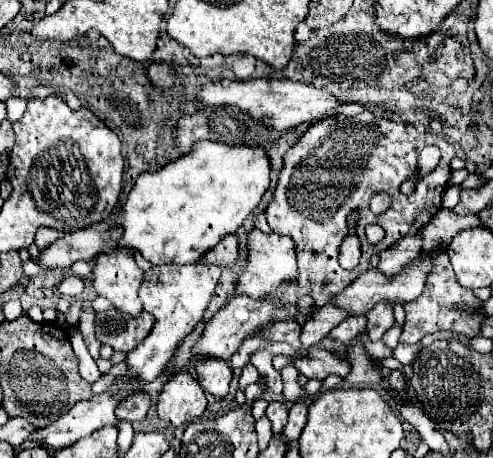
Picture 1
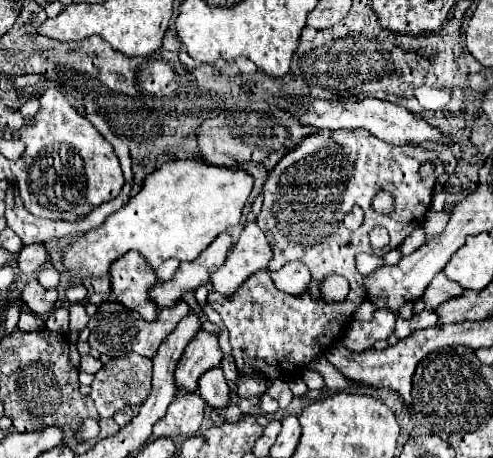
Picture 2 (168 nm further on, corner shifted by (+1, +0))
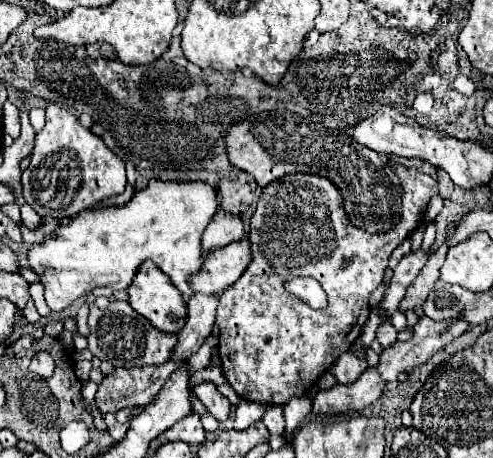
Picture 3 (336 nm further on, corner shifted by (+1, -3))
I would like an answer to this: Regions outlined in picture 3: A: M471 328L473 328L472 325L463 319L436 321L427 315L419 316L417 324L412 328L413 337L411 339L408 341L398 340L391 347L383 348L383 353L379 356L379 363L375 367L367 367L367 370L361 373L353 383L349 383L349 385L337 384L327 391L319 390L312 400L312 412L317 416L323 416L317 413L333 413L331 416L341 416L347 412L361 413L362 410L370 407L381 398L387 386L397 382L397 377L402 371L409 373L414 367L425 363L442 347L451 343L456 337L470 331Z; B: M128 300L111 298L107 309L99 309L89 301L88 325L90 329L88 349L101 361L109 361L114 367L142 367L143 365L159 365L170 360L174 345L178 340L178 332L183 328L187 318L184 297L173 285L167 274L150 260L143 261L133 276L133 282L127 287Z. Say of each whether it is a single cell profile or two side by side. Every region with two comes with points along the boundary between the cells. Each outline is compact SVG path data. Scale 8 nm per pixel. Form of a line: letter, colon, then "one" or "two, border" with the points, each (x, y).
A: one
B: two, border (128, 300), (128, 304), (135, 311), (144, 316), (159, 330), (177, 332)

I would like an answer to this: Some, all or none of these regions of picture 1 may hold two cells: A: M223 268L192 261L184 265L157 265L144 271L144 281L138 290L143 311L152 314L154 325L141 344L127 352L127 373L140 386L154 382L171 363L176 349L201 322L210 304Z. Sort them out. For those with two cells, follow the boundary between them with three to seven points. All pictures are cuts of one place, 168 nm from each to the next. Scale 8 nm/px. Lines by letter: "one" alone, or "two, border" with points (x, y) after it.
A: one

